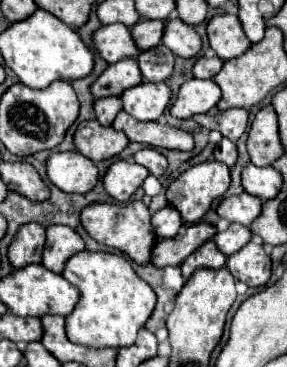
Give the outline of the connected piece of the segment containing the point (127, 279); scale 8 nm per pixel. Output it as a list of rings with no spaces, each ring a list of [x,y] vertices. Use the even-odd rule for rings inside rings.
[[[84,251],[66,263],[62,275],[80,289],[80,303],[66,317],[66,333],[72,343],[92,349],[134,345],[138,331],[154,311],[156,293],[136,275],[128,259],[104,251]]]

